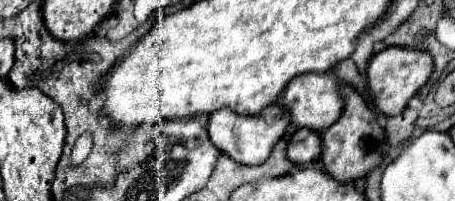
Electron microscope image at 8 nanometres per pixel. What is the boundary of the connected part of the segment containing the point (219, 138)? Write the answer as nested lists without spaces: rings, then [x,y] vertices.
[[[272,104],[266,106],[266,112],[260,112],[256,116],[242,116],[234,110],[216,110],[216,114],[210,114],[208,122],[208,134],[212,144],[216,144],[224,154],[234,158],[240,164],[262,164],[274,150],[276,142],[286,134],[290,128],[290,112],[280,106]]]

